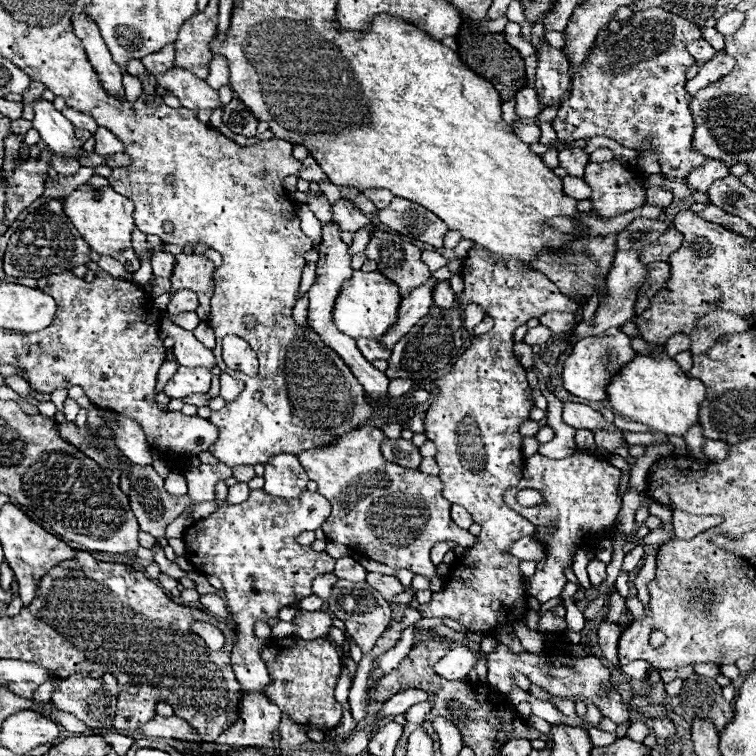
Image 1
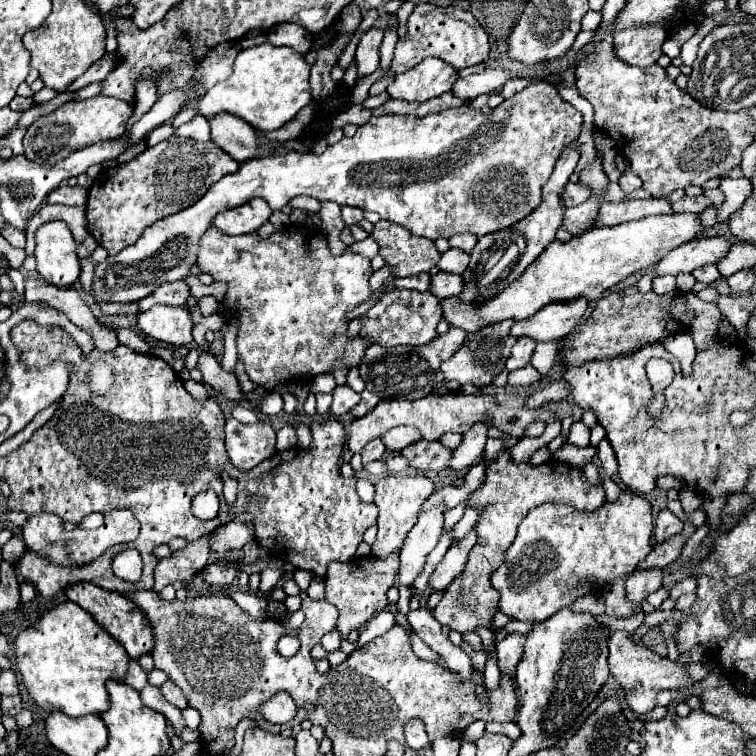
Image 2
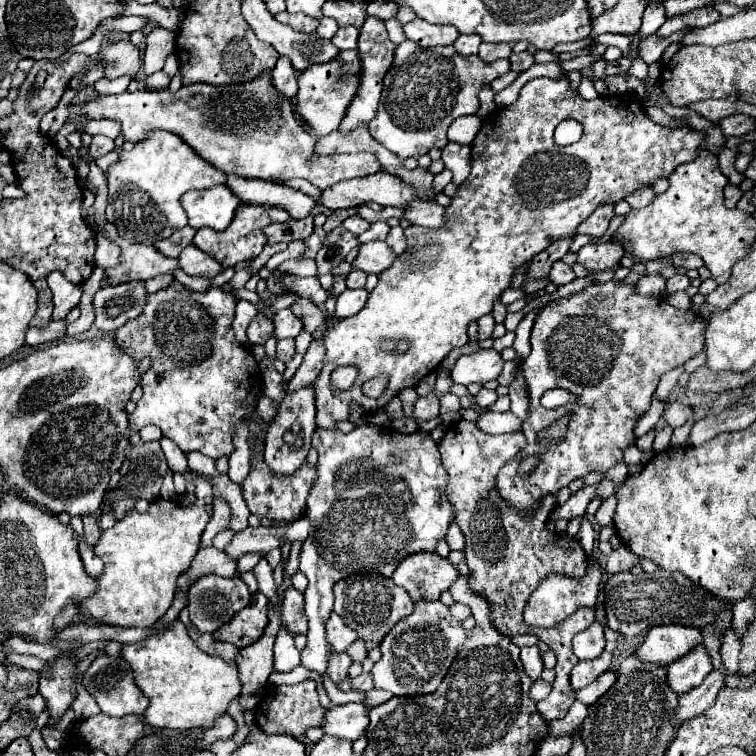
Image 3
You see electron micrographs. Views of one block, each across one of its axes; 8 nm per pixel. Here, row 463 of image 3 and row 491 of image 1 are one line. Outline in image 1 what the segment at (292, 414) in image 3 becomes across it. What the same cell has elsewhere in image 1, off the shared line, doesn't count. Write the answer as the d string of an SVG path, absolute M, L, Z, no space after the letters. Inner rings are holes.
M278 454L270 458L270 462L266 464L264 478L266 478L264 490L270 496L284 500L298 498L306 490L310 480L298 462L298 456L292 454Z

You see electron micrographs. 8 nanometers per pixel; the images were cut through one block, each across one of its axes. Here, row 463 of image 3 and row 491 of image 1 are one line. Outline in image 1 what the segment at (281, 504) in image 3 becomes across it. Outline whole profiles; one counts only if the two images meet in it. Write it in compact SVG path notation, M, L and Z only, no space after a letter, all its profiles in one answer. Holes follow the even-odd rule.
M252 490L250 498L242 504L228 504L226 500L208 518L194 522L184 532L188 562L208 576L216 576L224 584L226 604L230 602L230 614L236 622L236 644L230 652L236 680L244 694L240 702L238 720L222 732L216 740L216 752L226 754L230 748L268 748L272 730L280 722L280 708L274 706L262 694L270 684L268 668L260 658L260 650L268 644L268 638L254 636L254 624L278 618L278 610L290 604L298 604L310 596L312 580L320 574L334 570L335 559L326 552L314 552L310 546L296 544L300 532L315 531L330 516L330 502L320 494L302 492L300 498L282 500L270 498L264 490Z

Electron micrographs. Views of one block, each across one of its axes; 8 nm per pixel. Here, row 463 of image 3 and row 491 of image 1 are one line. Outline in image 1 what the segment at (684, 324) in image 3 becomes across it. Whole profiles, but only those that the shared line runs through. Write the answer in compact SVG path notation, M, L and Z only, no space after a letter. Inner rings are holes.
M576 452L574 456L562 458L562 460L552 460L552 458L546 458L540 454L526 458L524 478L520 480L520 484L514 490L506 492L506 504L536 526L536 538L542 542L542 546L546 550L546 558L536 564L536 574L528 578L528 582L530 582L528 596L538 598L540 602L548 602L562 594L562 588L568 582L564 576L564 570L572 568L576 550L580 550L584 546L584 540L594 542L594 538L602 530L612 528L616 522L620 504L622 504L622 498L618 494L620 476L622 476L622 472L618 468L614 468L606 460L600 460L594 454ZM524 488L540 490L546 502L532 506L532 508L522 508L516 502L516 494ZM552 520L556 524L554 534L548 530Z

